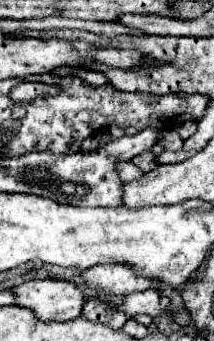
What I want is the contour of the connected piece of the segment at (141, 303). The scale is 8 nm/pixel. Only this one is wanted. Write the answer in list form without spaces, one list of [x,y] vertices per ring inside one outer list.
[[[154,290],[148,292],[134,292],[126,296],[126,302],[114,304],[114,308],[118,312],[124,312],[128,316],[136,316],[136,314],[150,314],[150,316],[162,316],[164,310],[158,306],[160,296]]]

